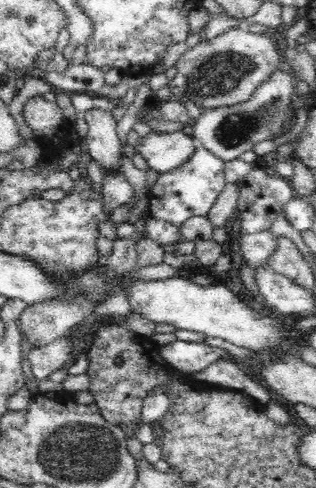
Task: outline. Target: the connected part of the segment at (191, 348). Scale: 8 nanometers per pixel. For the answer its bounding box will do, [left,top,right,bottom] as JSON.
[158,341,241,373]

